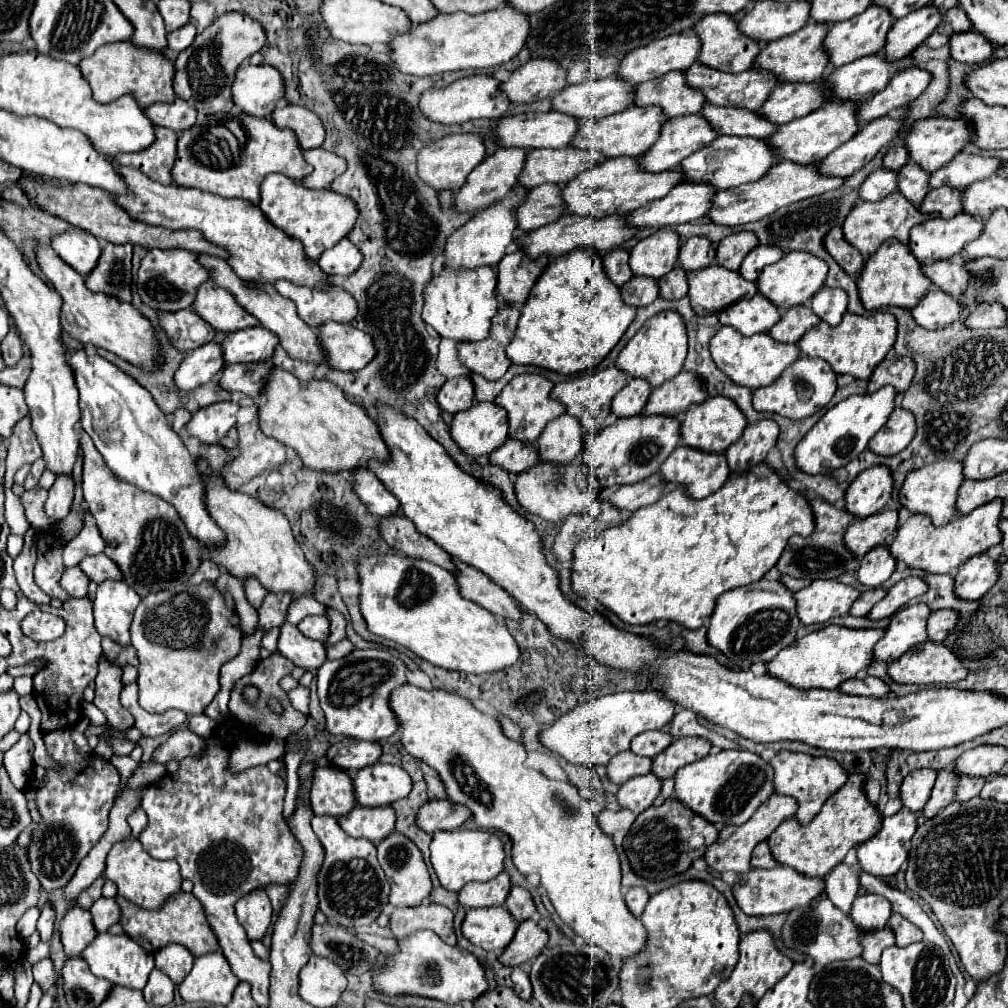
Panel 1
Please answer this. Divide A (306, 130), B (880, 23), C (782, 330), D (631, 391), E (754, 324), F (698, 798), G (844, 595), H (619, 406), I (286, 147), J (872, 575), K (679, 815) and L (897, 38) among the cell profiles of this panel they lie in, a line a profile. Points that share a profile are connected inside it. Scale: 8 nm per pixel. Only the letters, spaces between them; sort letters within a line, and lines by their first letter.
A
B
C
D H
E
F
G
I
J
K
L

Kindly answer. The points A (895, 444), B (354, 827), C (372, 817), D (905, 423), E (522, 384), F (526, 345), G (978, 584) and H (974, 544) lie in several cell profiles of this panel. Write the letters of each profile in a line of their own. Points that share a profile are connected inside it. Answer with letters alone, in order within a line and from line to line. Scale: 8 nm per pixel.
A D
B C
E
F
G
H

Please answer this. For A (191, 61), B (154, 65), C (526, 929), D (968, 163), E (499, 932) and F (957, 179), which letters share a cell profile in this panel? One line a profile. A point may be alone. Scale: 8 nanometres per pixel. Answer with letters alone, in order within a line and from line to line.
A
B
C
D F
E

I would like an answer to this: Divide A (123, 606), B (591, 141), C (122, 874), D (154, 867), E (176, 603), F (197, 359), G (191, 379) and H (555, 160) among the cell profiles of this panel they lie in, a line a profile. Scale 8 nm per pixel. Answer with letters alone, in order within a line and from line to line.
A
B
C D
E
F G
H

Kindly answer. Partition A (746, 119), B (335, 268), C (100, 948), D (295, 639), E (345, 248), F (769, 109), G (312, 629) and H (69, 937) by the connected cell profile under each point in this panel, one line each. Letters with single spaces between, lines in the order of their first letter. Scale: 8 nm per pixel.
A
B E
C
D
F
G
H

